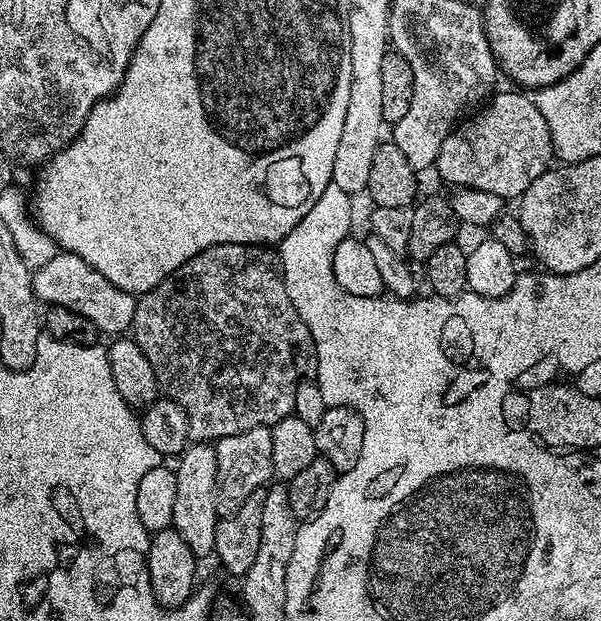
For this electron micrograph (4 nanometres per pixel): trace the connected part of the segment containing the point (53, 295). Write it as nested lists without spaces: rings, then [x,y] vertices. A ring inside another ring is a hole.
[[[65,251],[55,252],[54,257],[44,267],[33,270],[32,278],[34,293],[43,306],[55,305],[68,311],[76,311],[76,315],[84,315],[84,319],[92,322],[98,328],[99,334],[122,335],[125,334],[122,333],[125,329],[127,332],[134,324],[138,306],[135,294],[108,283],[108,279],[104,279],[100,271],[84,263],[80,255]]]

